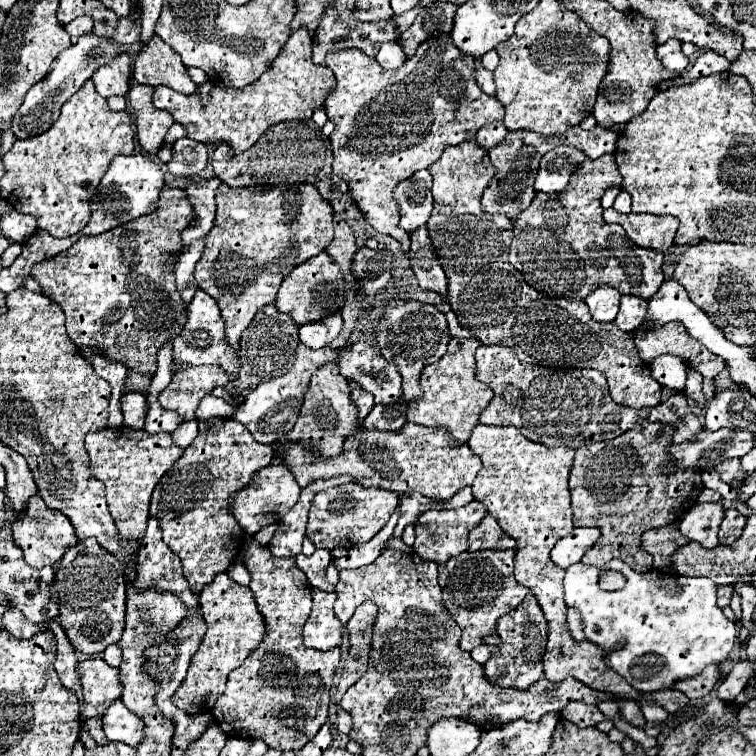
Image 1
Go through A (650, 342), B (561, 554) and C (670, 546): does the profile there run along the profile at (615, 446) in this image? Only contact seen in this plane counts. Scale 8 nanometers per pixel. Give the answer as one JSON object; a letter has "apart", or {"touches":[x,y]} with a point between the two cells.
{"A":"apart","B":{"touches":[595,541]},"C":{"touches":[646,531]}}

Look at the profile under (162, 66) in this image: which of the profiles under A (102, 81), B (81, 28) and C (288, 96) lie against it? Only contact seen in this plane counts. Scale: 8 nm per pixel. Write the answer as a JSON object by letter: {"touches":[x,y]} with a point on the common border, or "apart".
{"A":{"touches":[131,67]},"B":"apart","C":{"touches":[175,89]}}

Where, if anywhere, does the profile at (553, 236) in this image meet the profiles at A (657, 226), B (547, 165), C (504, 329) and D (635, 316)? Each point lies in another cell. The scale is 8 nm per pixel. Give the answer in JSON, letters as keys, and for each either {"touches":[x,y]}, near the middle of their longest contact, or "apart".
{"A":{"touches":[628,235]},"B":{"touches":[567,183]},"C":{"touches":[524,278]},"D":{"touches":[635,295]}}

